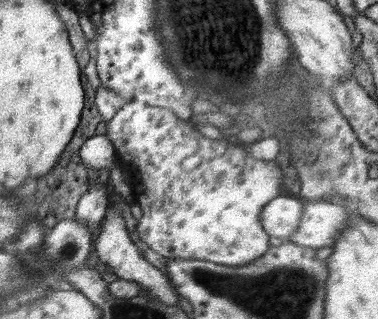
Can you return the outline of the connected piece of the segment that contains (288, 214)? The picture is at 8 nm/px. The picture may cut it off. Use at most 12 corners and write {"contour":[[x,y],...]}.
{"contour":[[276,196],[261,209],[264,231],[284,242],[304,209],[294,196]]}

